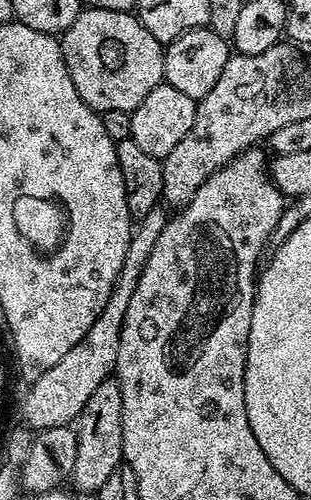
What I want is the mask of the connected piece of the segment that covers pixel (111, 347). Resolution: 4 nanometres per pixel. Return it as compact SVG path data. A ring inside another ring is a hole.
M157 205L146 213L146 217L135 220L130 237L130 245L126 249L126 261L122 261L122 269L112 286L110 297L98 313L98 321L90 325L86 337L54 365L54 369L46 369L37 379L31 380L28 392L24 395L24 404L20 411L24 414L23 422L29 428L37 432L46 431L50 427L67 427L73 421L79 419L86 401L90 401L90 393L102 385L102 381L113 378L116 362L118 361L118 337L122 335L122 320L126 317L126 308L130 305L130 297L134 297L134 289L138 285L138 277L142 275L142 269L146 261L150 259L150 252L154 250L154 241L166 229L170 218L167 206Z

